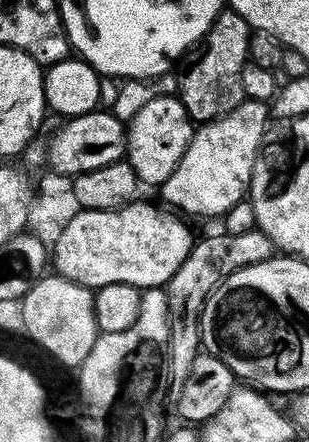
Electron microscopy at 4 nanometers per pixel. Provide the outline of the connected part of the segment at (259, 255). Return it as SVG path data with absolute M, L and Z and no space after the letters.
M258 228L249 232L241 232L233 236L226 232L211 234L194 243L185 256L181 268L173 272L173 276L165 287L169 304L169 352L167 353L167 376L169 390L178 396L185 384L185 376L189 376L189 368L193 368L195 355L200 353L199 329L201 328L201 308L205 308L205 300L233 272L273 257L273 247L269 236Z

